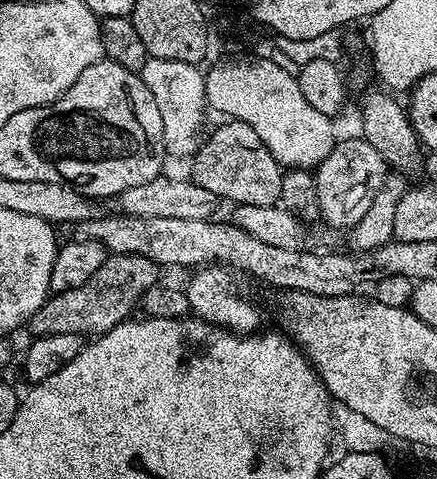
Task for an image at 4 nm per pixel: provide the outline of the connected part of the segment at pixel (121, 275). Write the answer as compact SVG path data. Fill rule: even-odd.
M119 253L111 255L87 279L85 283L74 289L68 289L65 293L56 292L48 301L31 315L27 322L27 329L33 337L46 337L47 335L100 335L111 331L116 325L121 324L130 316L133 308L138 308L145 292L156 286L159 266L156 261L140 257L134 253Z

